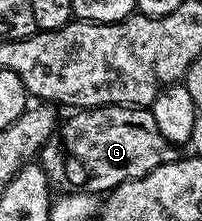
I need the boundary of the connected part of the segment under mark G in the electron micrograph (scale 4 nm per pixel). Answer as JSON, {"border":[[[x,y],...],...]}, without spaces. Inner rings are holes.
{"border":[[[101,105],[97,109],[83,109],[74,112],[74,117],[69,117],[60,122],[59,128],[50,137],[48,143],[41,148],[39,154],[39,164],[45,169],[45,174],[49,176],[50,182],[54,186],[62,185],[60,188],[65,191],[84,191],[94,195],[108,194],[110,189],[119,187],[123,183],[127,183],[131,179],[139,179],[143,175],[147,175],[151,171],[155,171],[155,167],[159,167],[163,163],[171,160],[171,146],[167,139],[163,139],[163,131],[159,131],[159,123],[155,123],[155,115],[152,108],[138,107],[135,105]]]}

